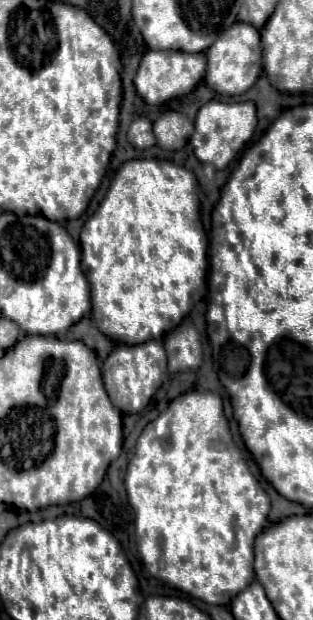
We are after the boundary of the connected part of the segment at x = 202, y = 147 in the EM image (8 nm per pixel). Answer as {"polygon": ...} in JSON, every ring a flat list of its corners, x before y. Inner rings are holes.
{"polygon":[[208,101,200,107,196,115,196,131,192,135,192,147,194,155,202,163,212,163,216,169,228,167,228,163,240,153,244,143,252,137,256,127,256,107,252,101,246,103,220,103,220,101]]}

